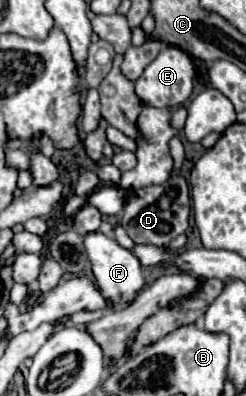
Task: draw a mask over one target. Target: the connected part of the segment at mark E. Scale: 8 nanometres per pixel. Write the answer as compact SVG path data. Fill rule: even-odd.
M166 46L146 66L142 76L134 82L136 84L136 94L146 106L154 106L154 108L176 108L176 106L182 106L192 94L194 74L196 72L194 72L192 58L184 50L180 50L176 46Z

